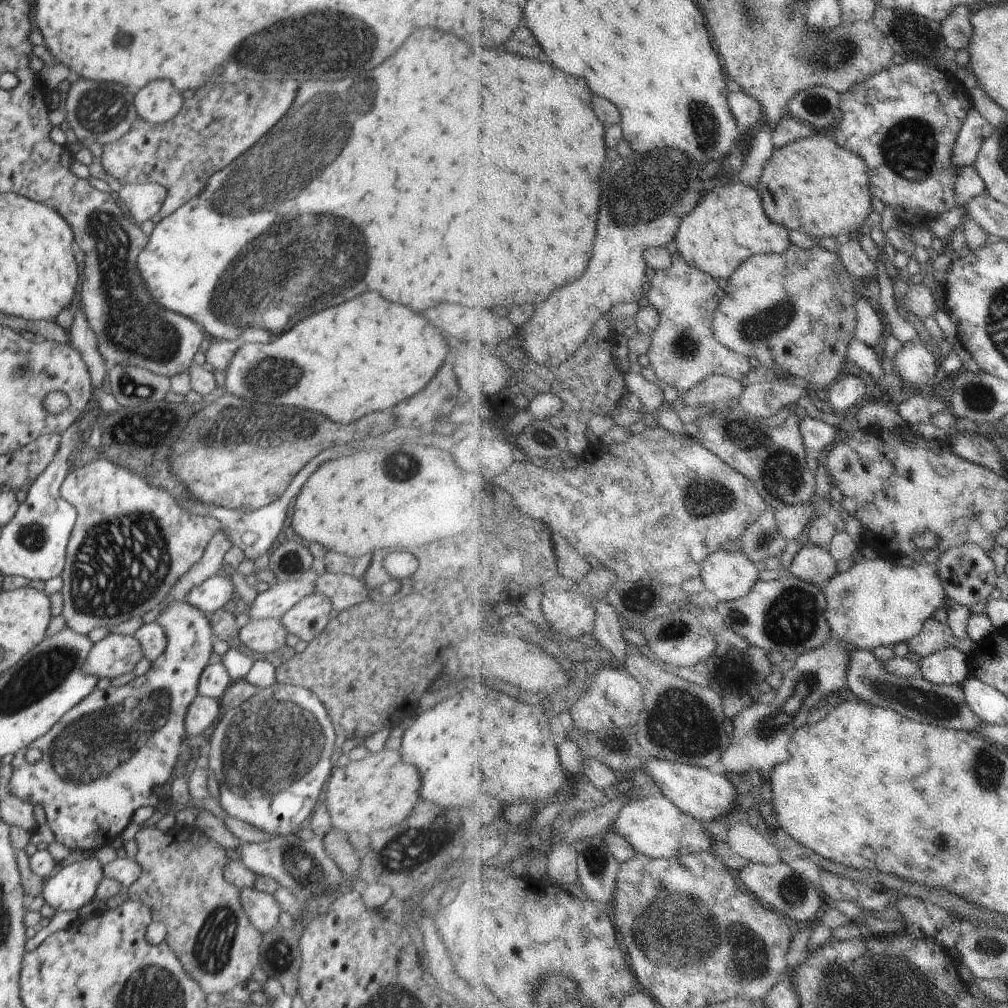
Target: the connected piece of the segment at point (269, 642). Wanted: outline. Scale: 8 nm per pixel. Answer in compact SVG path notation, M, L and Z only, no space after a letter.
M280 619L251 622L239 630L239 640L251 649L273 652L284 646L288 632Z

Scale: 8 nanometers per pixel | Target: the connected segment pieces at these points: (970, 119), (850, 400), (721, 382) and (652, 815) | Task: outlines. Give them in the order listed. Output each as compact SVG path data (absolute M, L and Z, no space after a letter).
M974 109L967 116L967 121L959 133L958 142L955 144L951 164L954 167L968 167L975 165L980 153L980 148L994 132L992 126Z
M847 373L841 376L823 394L826 402L829 402L838 414L848 414L849 410L860 404L866 396L866 382L856 375Z
M715 374L702 382L700 386L685 391L682 395L684 395L686 406L720 405L730 402L734 398L741 399L747 388L742 385L742 380Z
M663 793L652 797L634 798L621 810L619 820L614 827L624 836L639 855L654 859L672 859L712 849L710 836L703 822L689 813L684 813L670 798Z

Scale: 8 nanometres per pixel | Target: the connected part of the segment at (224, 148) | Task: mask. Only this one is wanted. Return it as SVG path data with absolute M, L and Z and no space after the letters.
M272 80L204 85L192 98L183 99L182 110L164 125L136 118L119 142L112 141L102 146L99 161L106 174L117 178L122 185L154 183L164 186L166 198L159 214L161 217L170 216L188 200L198 196L212 174L234 162L266 136L290 110L298 88L298 82L294 80L280 82L280 86Z

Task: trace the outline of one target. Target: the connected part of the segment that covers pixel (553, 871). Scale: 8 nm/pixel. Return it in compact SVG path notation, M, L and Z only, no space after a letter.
M556 843L548 861L547 873L556 884L566 887L579 881L579 852L574 845Z

